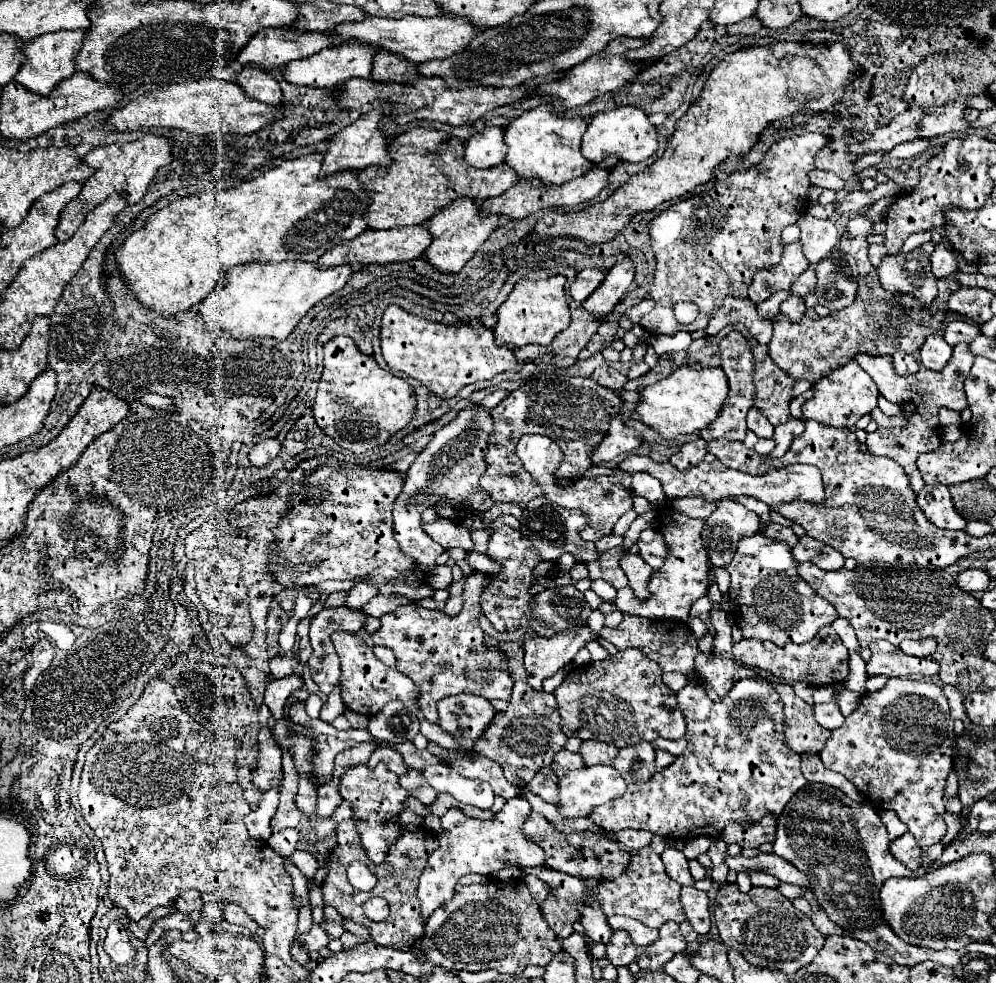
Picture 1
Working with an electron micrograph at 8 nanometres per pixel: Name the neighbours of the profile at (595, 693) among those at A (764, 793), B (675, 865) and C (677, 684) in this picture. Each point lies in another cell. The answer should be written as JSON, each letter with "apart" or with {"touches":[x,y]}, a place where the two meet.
{"A":{"touches":[682,712]},"B":"apart","C":{"touches":[667,685]}}

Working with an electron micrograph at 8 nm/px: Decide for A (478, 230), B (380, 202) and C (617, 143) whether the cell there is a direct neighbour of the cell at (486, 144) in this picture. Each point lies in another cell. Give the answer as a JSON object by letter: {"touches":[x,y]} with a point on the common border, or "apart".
{"A":"apart","B":{"touches":[474,165]},"C":"apart"}

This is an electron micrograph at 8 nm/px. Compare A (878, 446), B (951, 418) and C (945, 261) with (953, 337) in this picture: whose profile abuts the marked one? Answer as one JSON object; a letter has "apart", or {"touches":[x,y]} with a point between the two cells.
{"A":{"touches":[961,342]},"B":"apart","C":"apart"}

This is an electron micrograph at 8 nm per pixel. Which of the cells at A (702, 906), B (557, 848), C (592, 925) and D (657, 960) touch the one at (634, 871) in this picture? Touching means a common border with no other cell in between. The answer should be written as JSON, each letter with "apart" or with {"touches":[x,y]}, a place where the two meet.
{"A":{"touches":[681,904]},"B":{"touches":[616,877]},"C":{"touches":[602,909]},"D":{"touches":[669,921]}}

